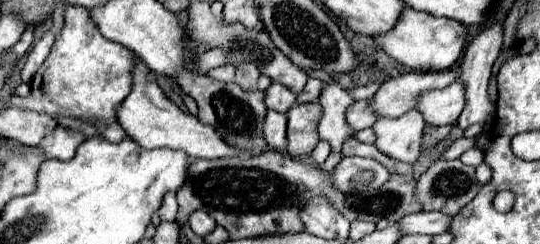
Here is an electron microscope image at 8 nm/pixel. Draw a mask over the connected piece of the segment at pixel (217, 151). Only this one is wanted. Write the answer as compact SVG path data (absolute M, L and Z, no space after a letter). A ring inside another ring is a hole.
M137 59L135 67L135 79L133 79L133 91L127 95L127 99L117 107L117 119L127 137L131 137L141 149L181 149L193 159L223 159L241 155L237 147L231 147L219 139L217 131L213 127L207 127L199 123L197 117L181 111L173 101L169 101L163 91L159 89L155 75L143 65L143 61Z

